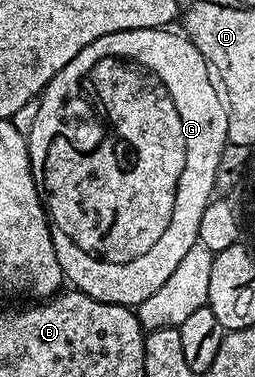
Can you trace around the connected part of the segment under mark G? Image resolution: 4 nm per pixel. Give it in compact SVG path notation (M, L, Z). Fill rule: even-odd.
M170 28L125 30L100 36L100 40L88 44L88 48L78 53L42 91L30 134L28 130L30 170L40 183L40 197L65 281L81 294L108 304L138 307L141 302L148 300L148 296L152 296L152 292L156 292L156 288L162 287L172 272L176 272L188 248L199 242L200 216L204 216L204 208L215 197L216 164L220 164L220 152L228 144L226 104L212 77L211 67L189 38L181 33L173 34L172 31Z

